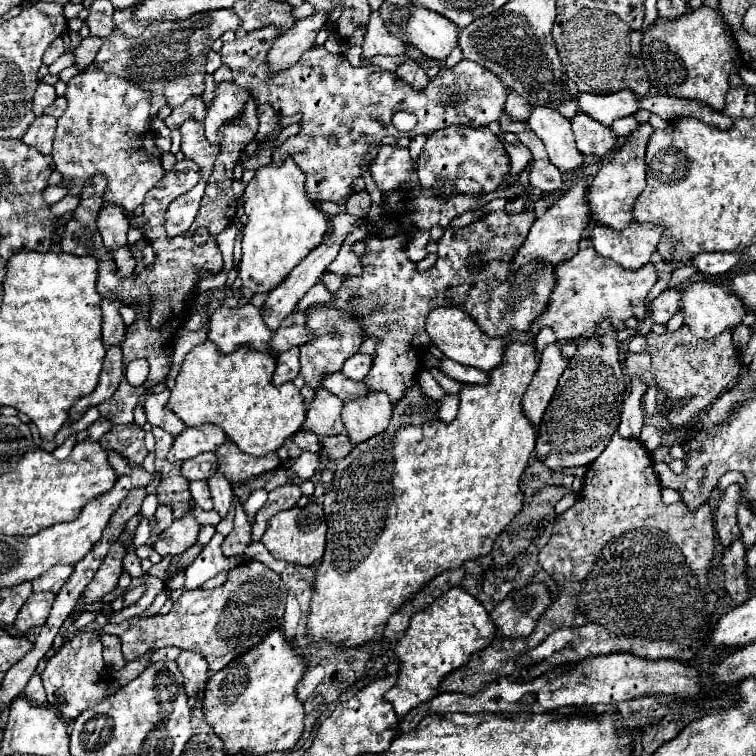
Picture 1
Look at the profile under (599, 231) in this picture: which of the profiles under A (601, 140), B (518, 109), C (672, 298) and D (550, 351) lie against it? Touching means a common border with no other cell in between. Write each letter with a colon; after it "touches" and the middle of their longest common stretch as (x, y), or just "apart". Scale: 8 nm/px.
A: apart
B: apart
C: apart
D: apart

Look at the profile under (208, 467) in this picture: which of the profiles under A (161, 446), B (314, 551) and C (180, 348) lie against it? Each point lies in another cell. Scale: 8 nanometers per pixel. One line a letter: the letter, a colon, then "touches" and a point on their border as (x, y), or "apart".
A: apart
B: apart
C: apart

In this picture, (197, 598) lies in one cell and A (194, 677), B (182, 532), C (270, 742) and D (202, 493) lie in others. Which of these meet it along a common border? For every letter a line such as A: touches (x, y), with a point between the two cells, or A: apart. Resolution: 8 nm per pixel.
A: touches (199, 653)
B: apart
C: touches (250, 649)
D: apart

